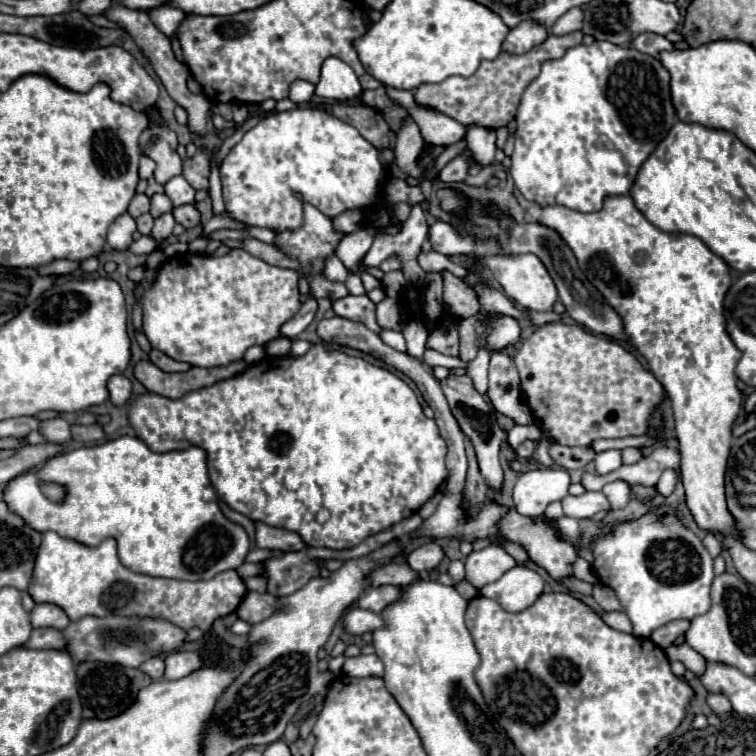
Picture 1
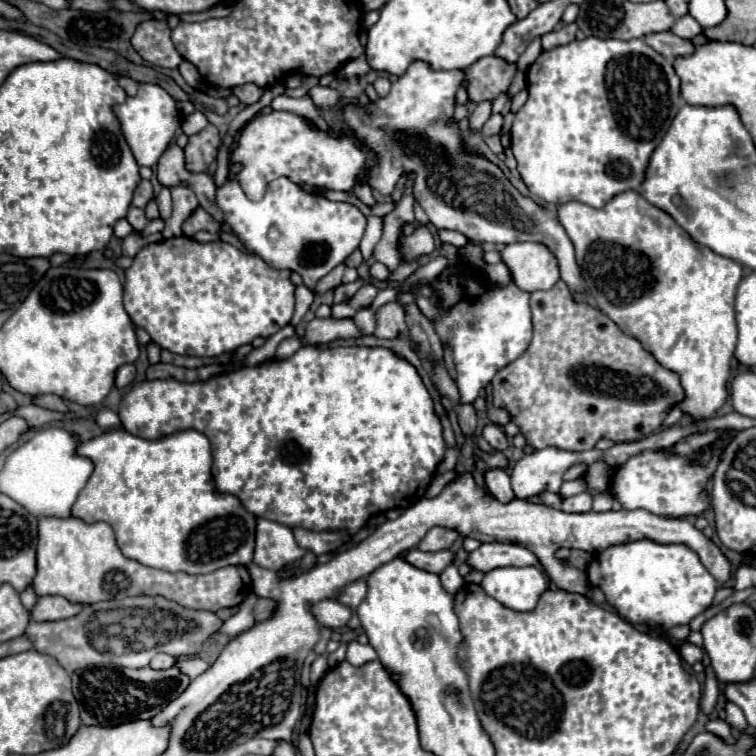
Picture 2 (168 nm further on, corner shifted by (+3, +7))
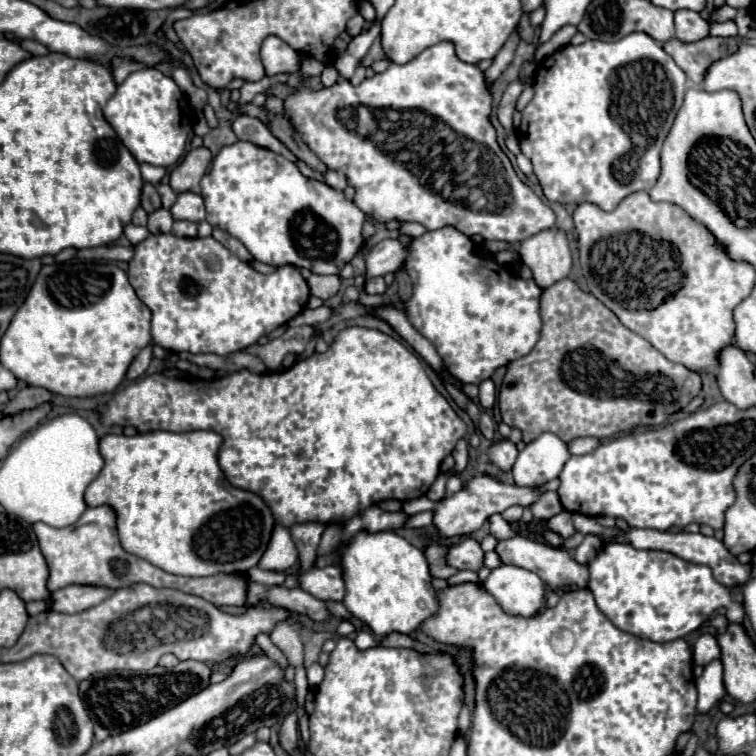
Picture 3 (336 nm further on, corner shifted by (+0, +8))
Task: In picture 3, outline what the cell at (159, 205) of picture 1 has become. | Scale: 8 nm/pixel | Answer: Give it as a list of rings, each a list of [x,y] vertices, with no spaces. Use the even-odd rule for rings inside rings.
[[[158,208],[154,210],[150,216],[148,216],[148,230],[152,234],[158,234],[158,232],[170,232],[172,230],[172,214],[166,210],[166,208]]]

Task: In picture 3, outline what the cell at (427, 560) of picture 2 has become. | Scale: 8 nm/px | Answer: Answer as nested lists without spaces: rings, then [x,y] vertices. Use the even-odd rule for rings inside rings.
[[[466,538],[458,544],[452,544],[446,552],[446,564],[452,566],[452,568],[458,568],[458,570],[480,570],[482,566],[482,548],[476,540],[472,538]]]

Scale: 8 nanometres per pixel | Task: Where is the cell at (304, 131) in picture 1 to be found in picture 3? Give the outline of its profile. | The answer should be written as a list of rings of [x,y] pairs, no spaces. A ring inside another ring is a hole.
[[[326,170],[324,178],[326,178],[326,184],[332,186],[334,190],[344,190],[344,188],[348,186],[346,174],[342,174],[342,172],[338,172],[338,170]]]

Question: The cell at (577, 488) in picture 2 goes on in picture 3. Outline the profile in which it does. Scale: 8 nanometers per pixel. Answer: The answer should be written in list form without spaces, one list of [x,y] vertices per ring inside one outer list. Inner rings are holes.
[[[544,492],[530,508],[532,508],[534,518],[550,518],[550,516],[562,512],[558,492]]]

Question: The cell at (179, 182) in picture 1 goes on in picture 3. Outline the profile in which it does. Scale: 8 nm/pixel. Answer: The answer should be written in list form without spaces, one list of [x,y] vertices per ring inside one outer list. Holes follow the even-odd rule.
[[[182,192],[178,194],[176,204],[170,208],[174,220],[190,220],[190,222],[202,222],[206,218],[204,200],[200,194],[194,192]]]

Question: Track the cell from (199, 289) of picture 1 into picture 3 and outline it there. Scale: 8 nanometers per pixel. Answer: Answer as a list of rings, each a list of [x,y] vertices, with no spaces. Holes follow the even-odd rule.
[[[150,234],[144,242],[134,246],[128,280],[134,286],[140,302],[152,312],[152,340],[170,352],[212,352],[226,356],[230,352],[248,348],[260,336],[270,334],[290,318],[300,314],[308,302],[308,284],[296,266],[282,266],[272,274],[260,274],[250,264],[242,262],[234,252],[210,238],[178,238],[170,234]]]

